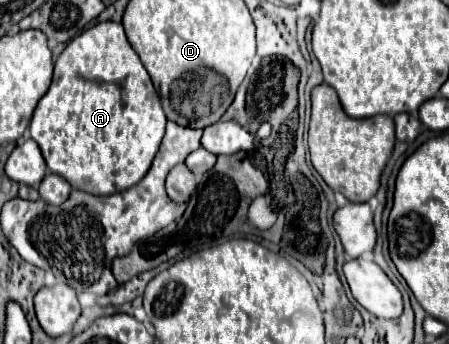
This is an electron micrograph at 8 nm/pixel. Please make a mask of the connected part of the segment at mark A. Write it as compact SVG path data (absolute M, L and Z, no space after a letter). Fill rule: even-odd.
M100 22L68 42L58 56L52 84L34 110L30 134L42 150L48 170L66 178L72 188L88 194L116 194L144 178L160 148L164 128L166 116L162 112L160 96L138 54L130 46L122 24Z

